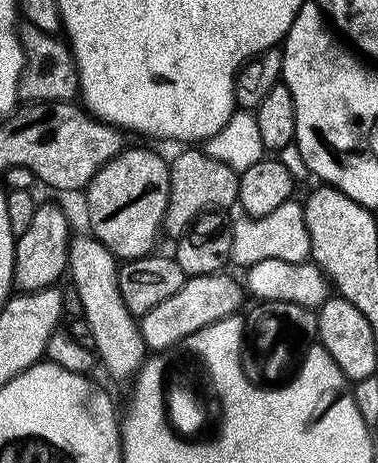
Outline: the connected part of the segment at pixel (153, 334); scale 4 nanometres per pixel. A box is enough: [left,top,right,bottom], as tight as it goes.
[139,274,243,354]

